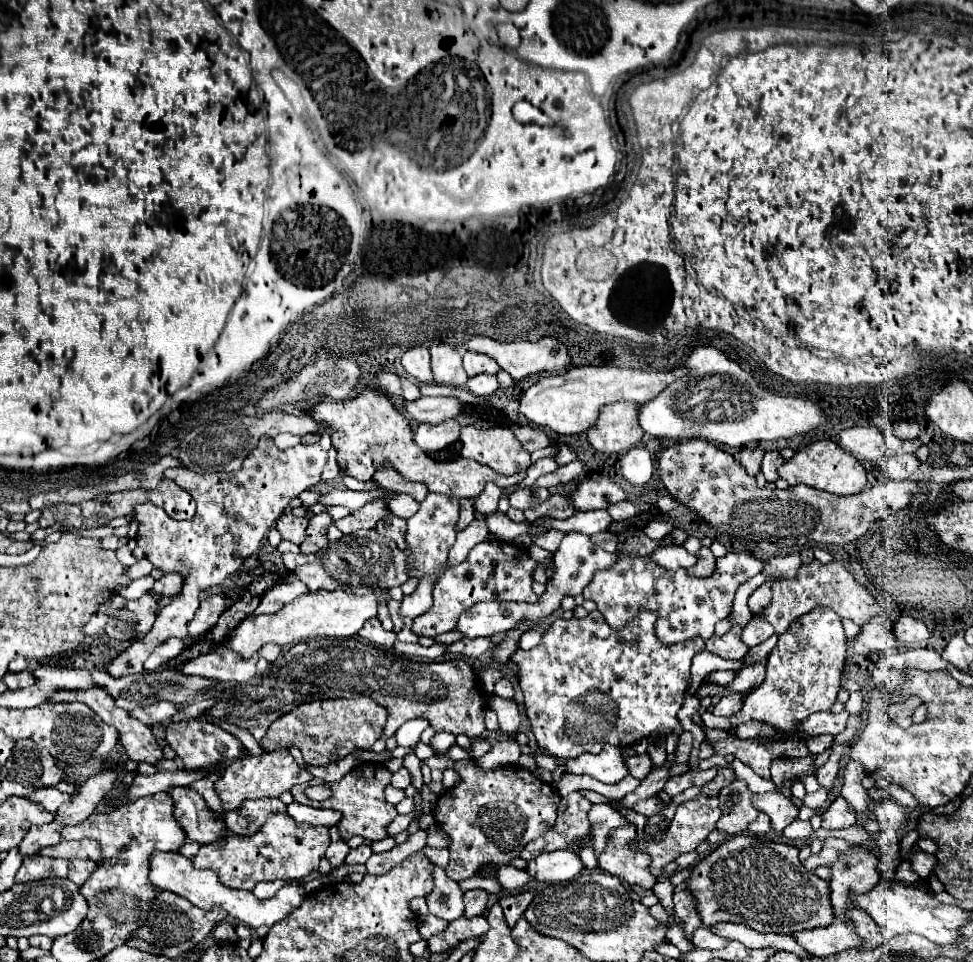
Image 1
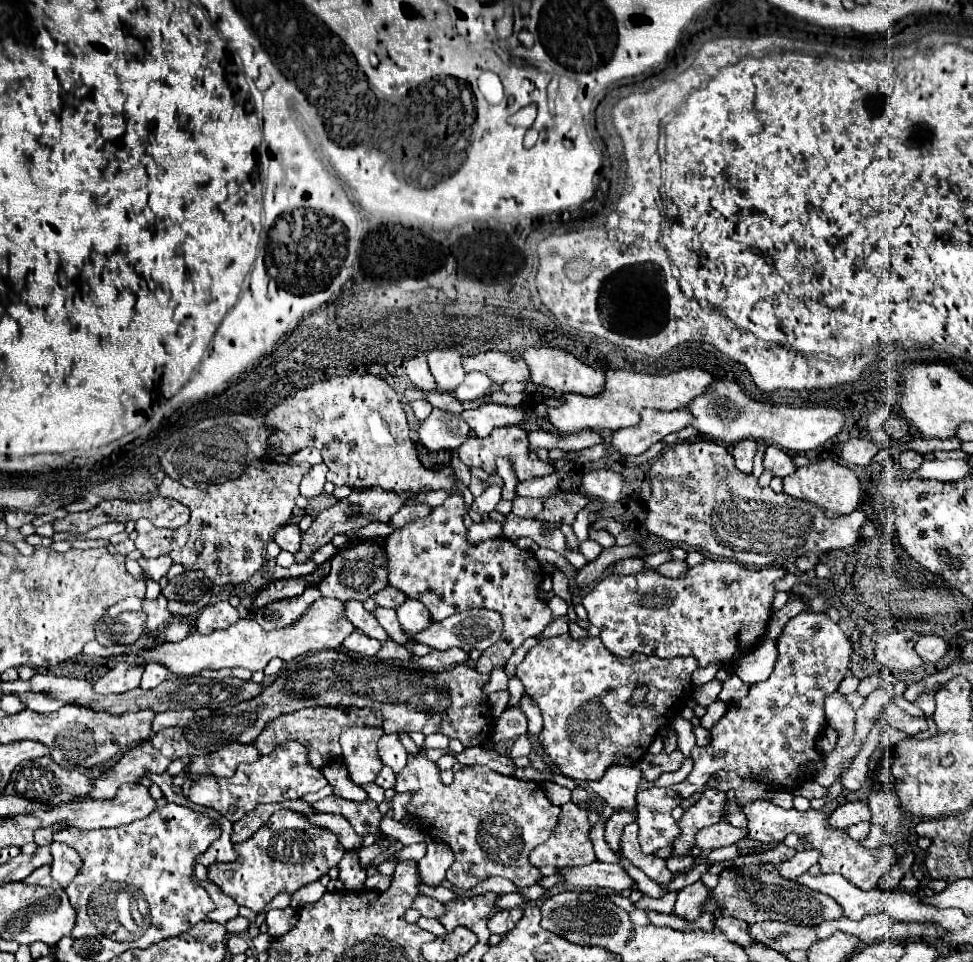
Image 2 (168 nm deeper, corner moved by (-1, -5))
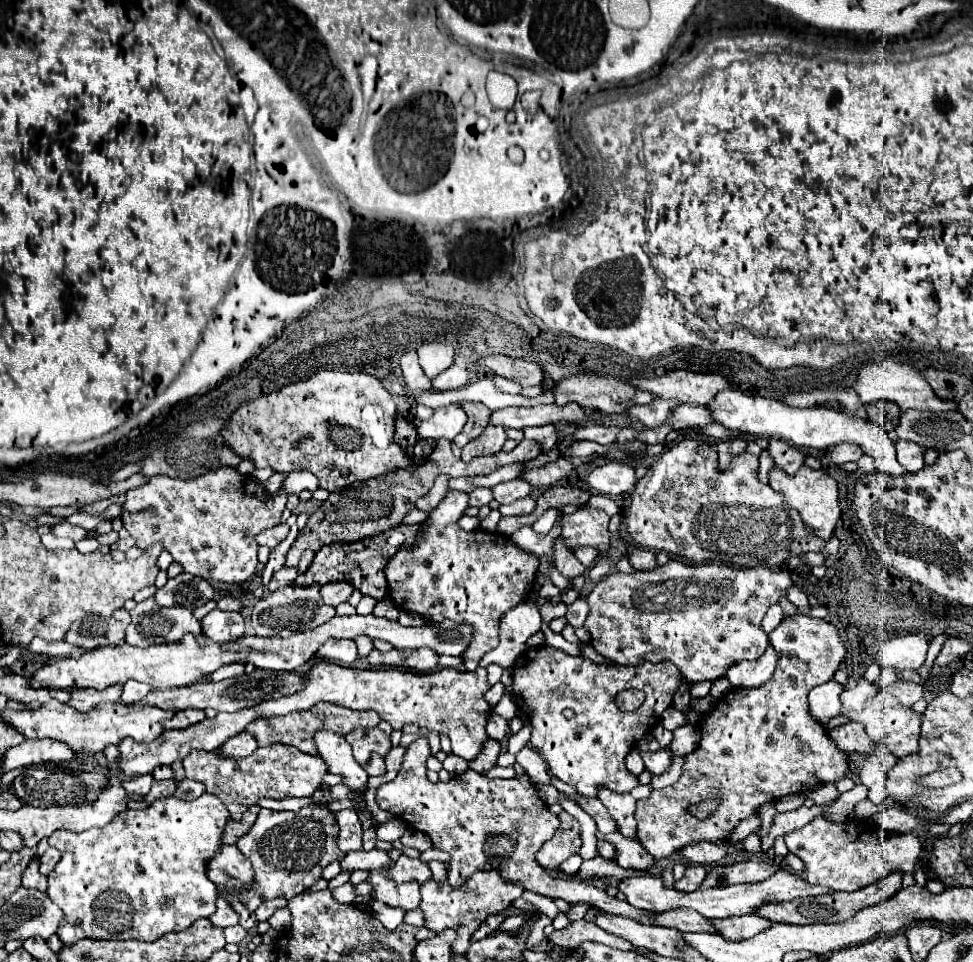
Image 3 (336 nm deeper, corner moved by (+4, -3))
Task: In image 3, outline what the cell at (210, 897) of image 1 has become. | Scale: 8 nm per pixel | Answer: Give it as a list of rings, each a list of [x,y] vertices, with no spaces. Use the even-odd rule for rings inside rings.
[[[218,898],[218,902],[216,902],[216,914],[210,920],[212,920],[214,926],[228,928],[228,926],[238,924],[238,914],[230,908],[230,904],[224,898]]]

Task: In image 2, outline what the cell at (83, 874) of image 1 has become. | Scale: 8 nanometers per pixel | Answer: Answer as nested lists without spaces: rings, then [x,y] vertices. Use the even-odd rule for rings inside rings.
[[[59,842],[51,844],[51,854],[53,854],[51,876],[61,884],[61,888],[67,888],[79,874],[83,860],[73,848]]]

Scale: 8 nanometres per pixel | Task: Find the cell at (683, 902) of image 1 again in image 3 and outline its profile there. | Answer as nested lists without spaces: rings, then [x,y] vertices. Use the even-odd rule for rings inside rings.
[[[688,866],[686,874],[680,882],[676,882],[674,886],[678,886],[678,890],[682,892],[692,892],[700,886],[700,882],[706,878],[706,868],[704,866]]]

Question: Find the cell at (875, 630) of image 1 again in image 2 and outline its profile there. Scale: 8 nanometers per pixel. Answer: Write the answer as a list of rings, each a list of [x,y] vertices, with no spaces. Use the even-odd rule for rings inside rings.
[[[913,630],[887,632],[887,636],[883,636],[883,640],[879,640],[879,644],[875,646],[875,656],[883,666],[897,674],[915,672],[923,664],[913,648],[917,638],[919,634]]]

